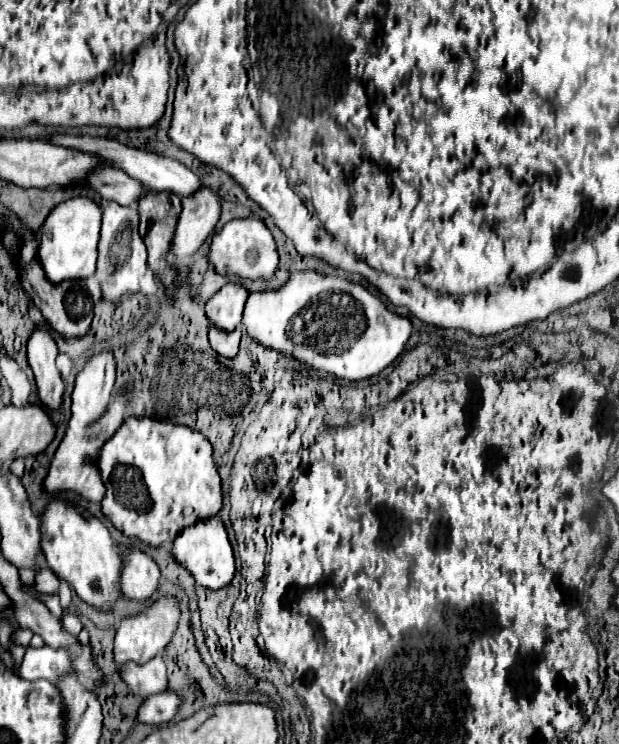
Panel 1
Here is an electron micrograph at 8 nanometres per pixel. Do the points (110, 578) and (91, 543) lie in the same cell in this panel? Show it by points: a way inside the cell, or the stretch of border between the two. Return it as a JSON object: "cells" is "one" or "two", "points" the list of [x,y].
{"cells":"one","points":[[109,562]]}

